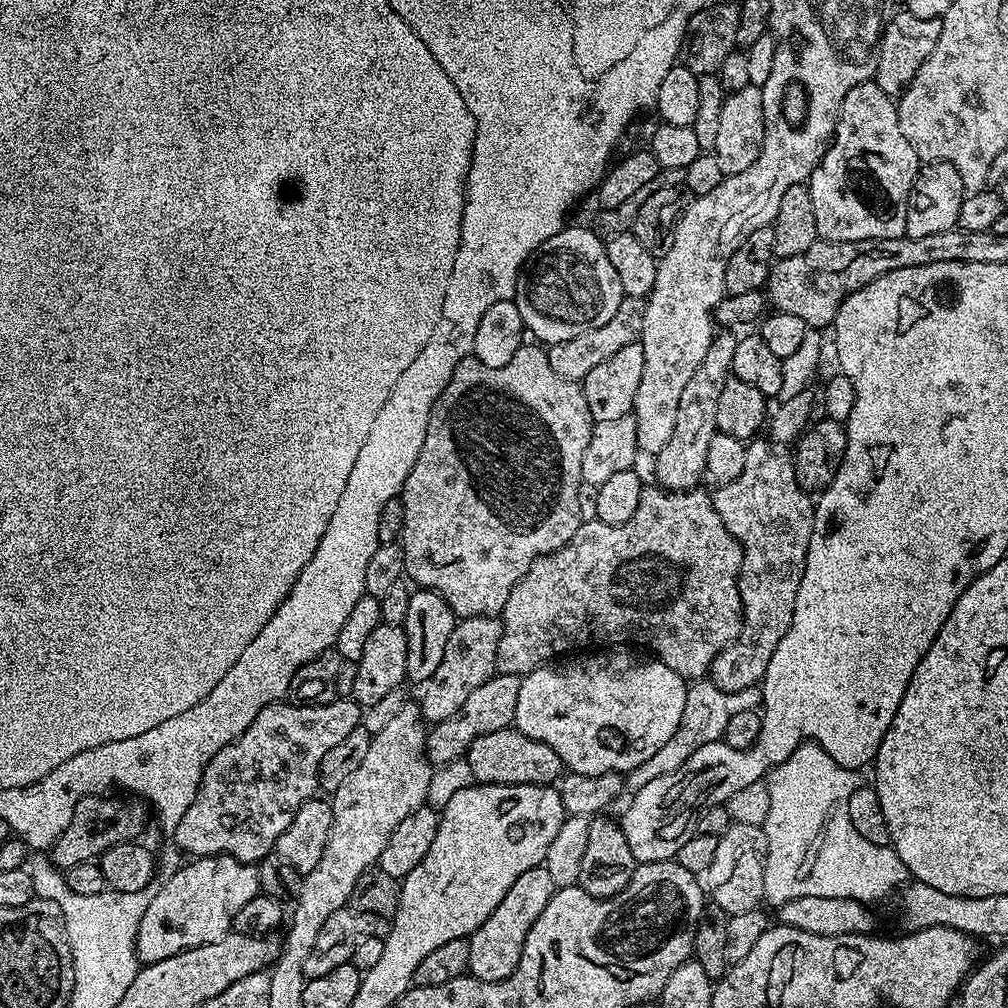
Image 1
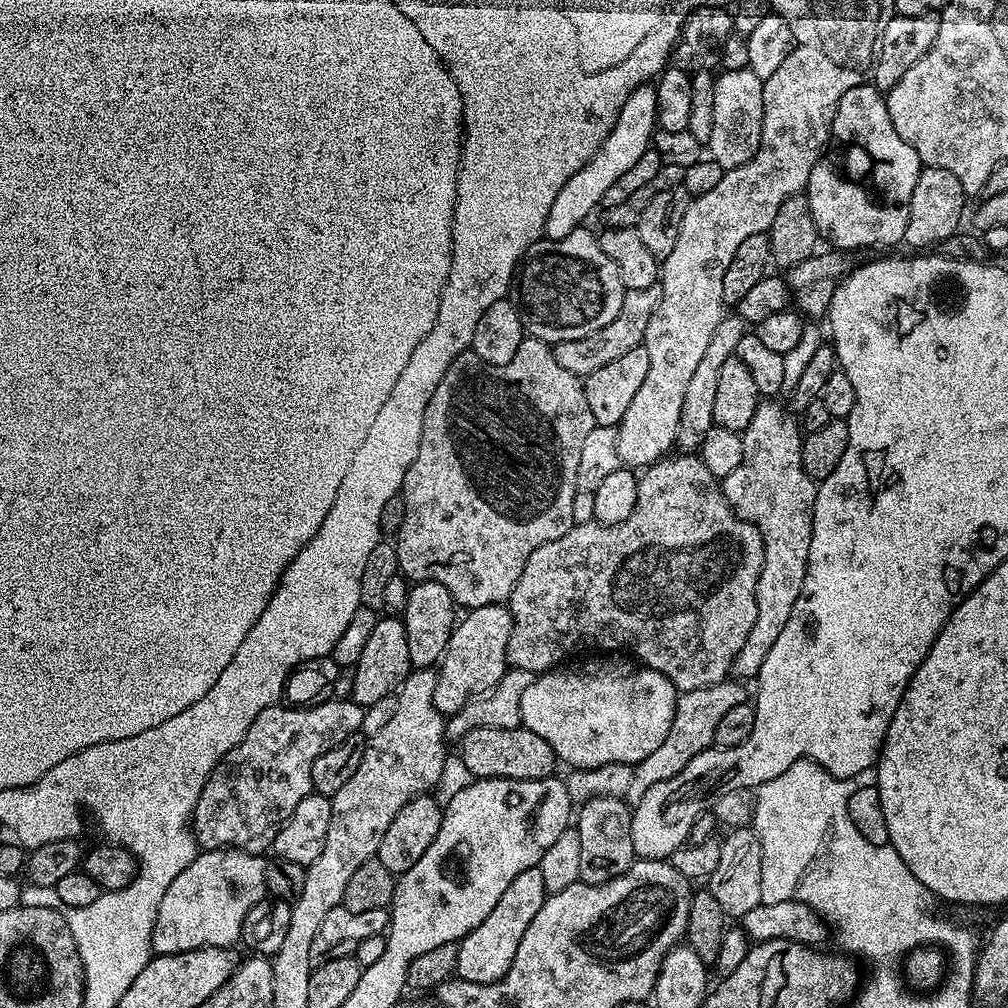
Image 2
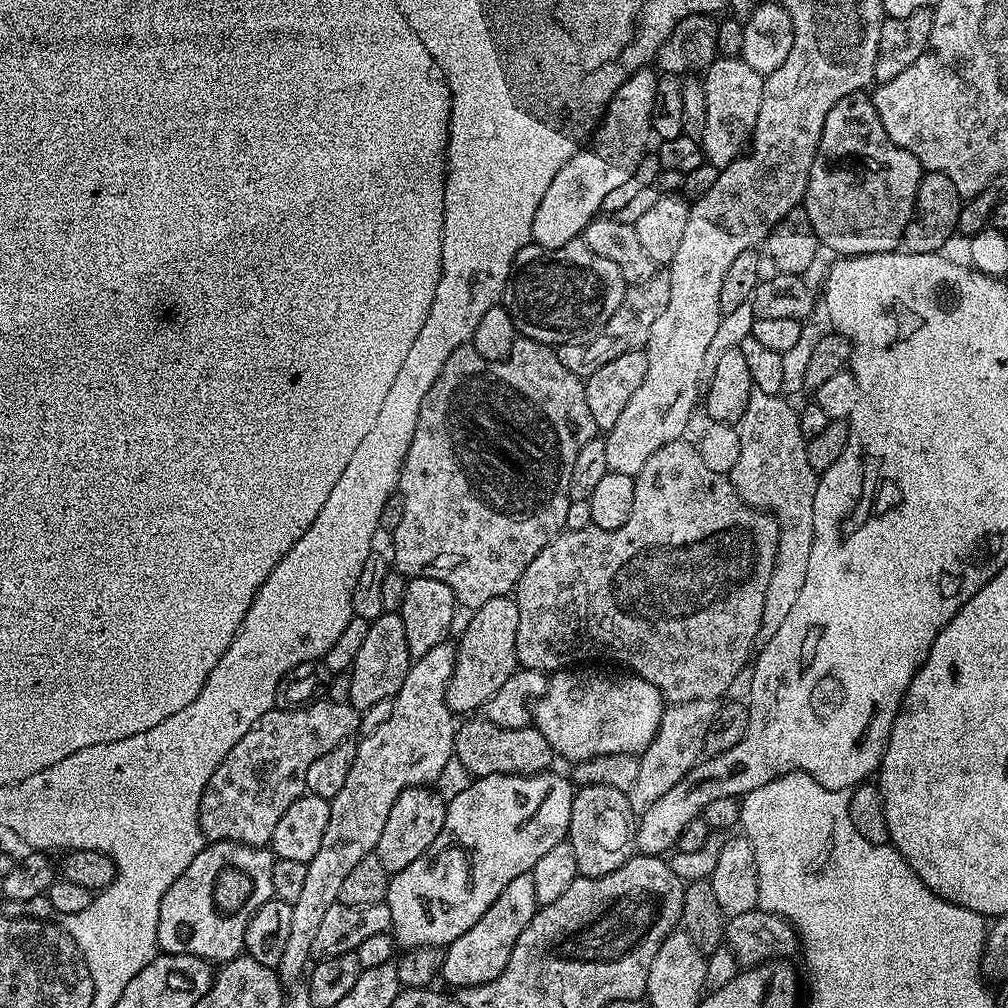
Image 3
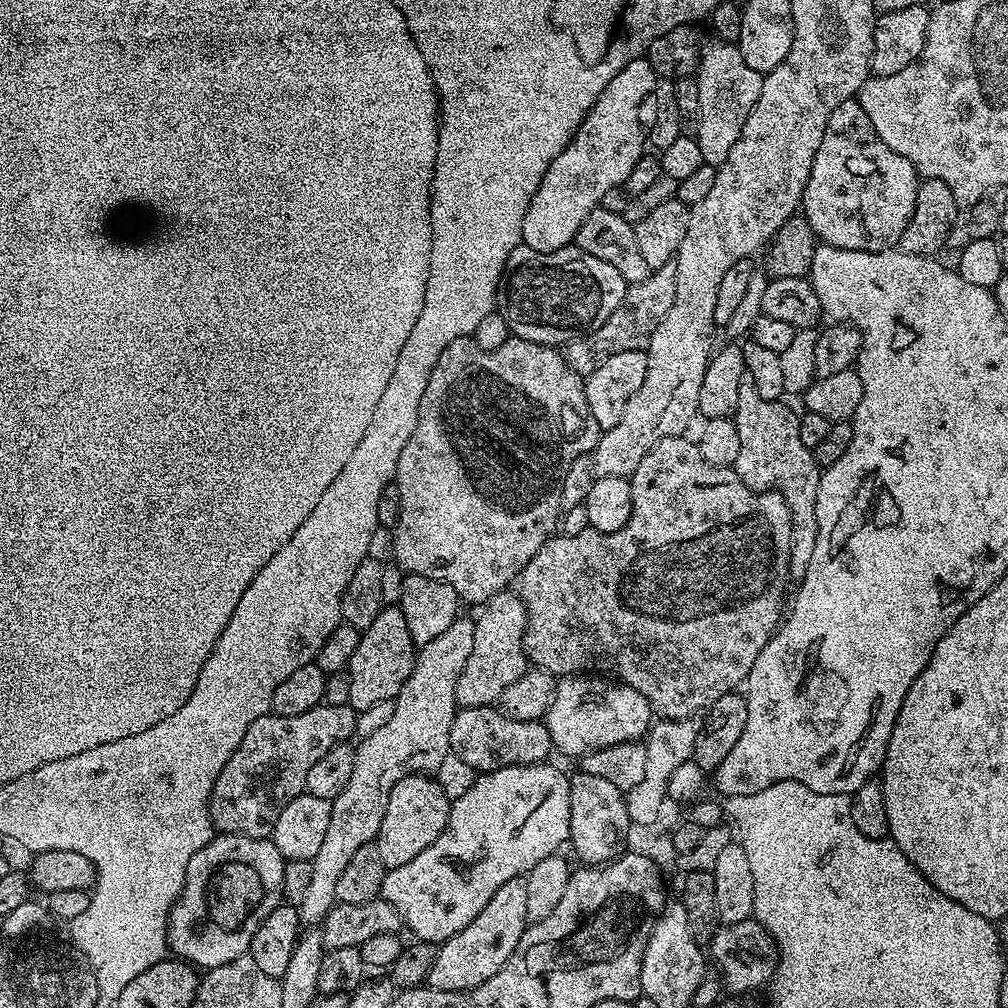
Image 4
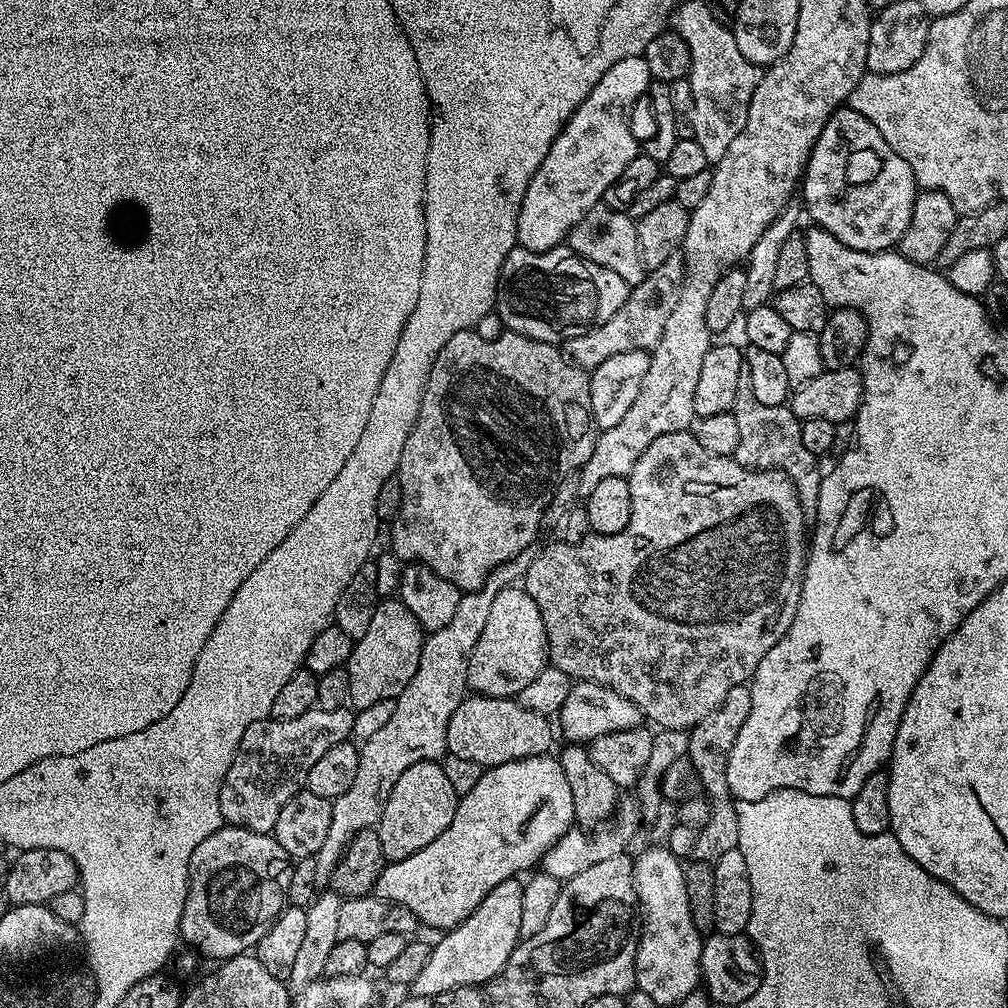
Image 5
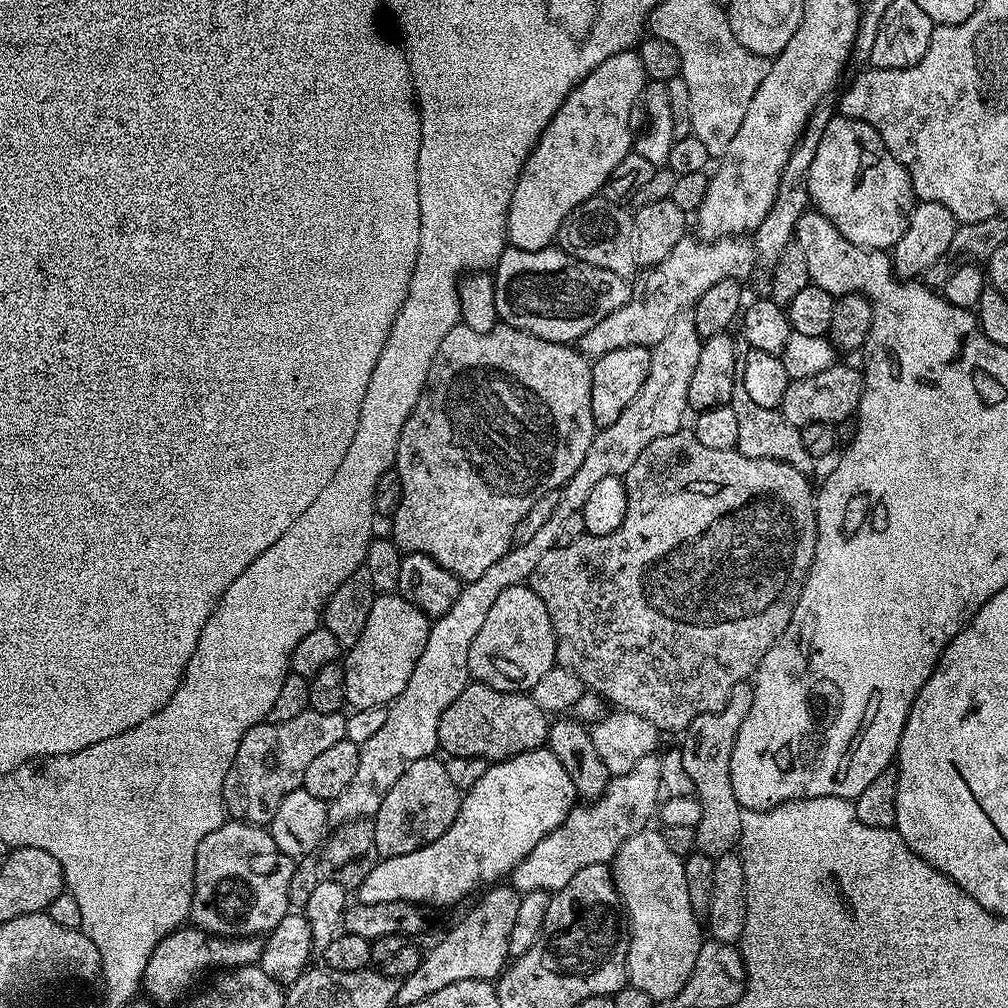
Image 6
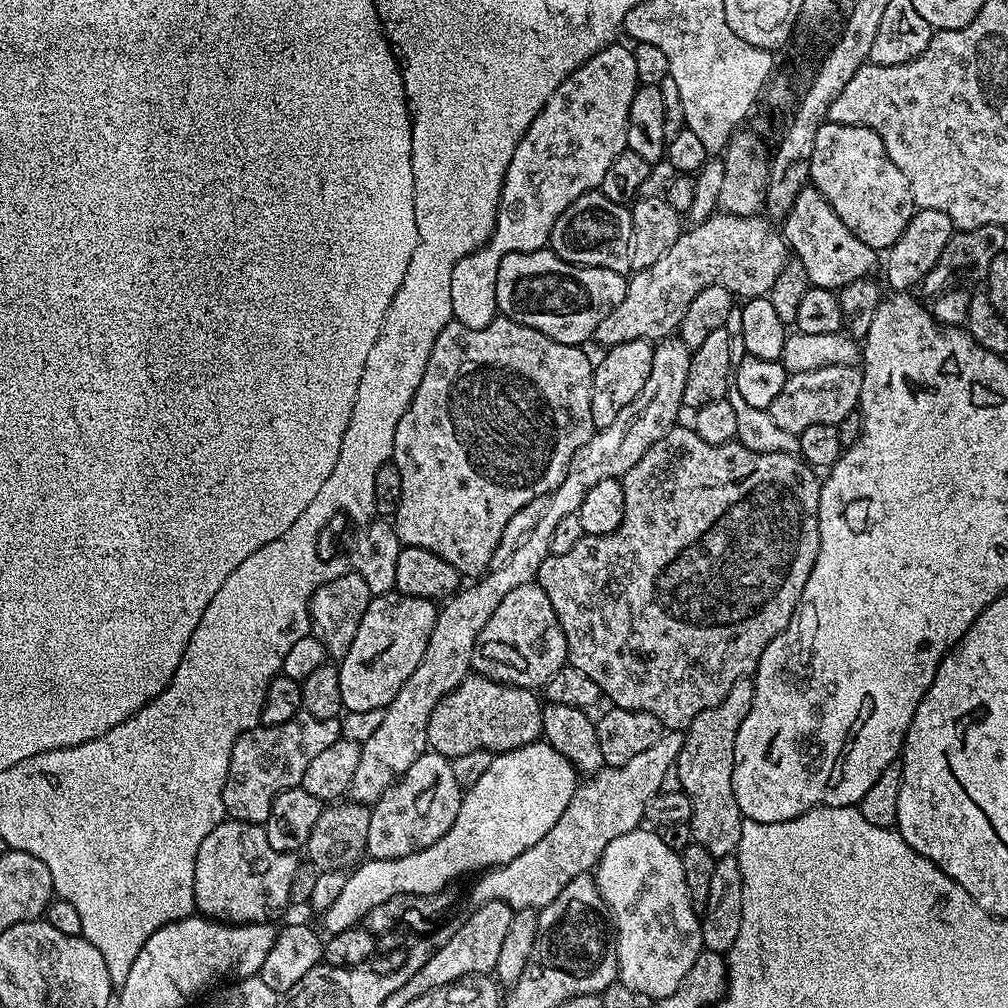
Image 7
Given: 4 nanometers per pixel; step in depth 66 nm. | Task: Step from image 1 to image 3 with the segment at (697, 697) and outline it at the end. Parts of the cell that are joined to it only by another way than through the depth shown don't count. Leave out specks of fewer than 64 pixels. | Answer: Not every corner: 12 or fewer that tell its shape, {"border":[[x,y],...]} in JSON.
{"border":[[715,700],[665,707],[654,742],[638,756],[628,791],[650,810],[686,771],[684,751],[703,745]]}

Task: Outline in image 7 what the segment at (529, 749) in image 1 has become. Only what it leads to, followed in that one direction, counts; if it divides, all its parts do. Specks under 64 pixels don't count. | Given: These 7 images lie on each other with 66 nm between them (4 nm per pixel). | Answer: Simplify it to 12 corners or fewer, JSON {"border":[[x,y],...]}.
{"border":[[468,675],[434,706],[440,756],[509,752],[542,736],[531,688]]}

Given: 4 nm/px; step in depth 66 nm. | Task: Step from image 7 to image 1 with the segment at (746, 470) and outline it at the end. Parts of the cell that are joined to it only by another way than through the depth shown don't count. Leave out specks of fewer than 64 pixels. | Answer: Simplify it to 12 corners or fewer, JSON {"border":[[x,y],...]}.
{"border":[[645,487],[506,598],[497,673],[645,644],[686,682],[744,625],[711,495]]}

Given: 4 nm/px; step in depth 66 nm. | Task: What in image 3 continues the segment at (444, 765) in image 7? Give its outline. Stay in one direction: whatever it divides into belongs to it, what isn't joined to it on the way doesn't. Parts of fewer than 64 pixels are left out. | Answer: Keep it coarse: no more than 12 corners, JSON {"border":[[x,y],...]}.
{"border":[[435,787],[404,788],[374,855],[390,874],[430,850],[446,822]]}

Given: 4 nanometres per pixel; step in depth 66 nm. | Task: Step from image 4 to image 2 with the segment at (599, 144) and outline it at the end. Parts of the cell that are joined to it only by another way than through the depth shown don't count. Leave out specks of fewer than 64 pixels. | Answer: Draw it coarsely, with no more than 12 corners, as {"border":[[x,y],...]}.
{"border":[[656,90],[626,98],[590,162],[562,186],[544,236],[561,240],[649,151]]}

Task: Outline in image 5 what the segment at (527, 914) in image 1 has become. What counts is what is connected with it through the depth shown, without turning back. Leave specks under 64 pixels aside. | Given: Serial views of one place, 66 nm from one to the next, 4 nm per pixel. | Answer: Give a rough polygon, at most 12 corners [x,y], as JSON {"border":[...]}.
{"border":[[498,882],[432,944],[413,996],[486,986],[522,937],[523,883]]}

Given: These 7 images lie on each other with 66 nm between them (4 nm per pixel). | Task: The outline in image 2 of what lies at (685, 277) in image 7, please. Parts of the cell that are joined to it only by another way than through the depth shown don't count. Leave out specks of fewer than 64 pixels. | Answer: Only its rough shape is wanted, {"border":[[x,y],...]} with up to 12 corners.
{"border":[[659,283],[625,291],[614,322],[552,345],[583,378],[641,347],[660,305]]}

